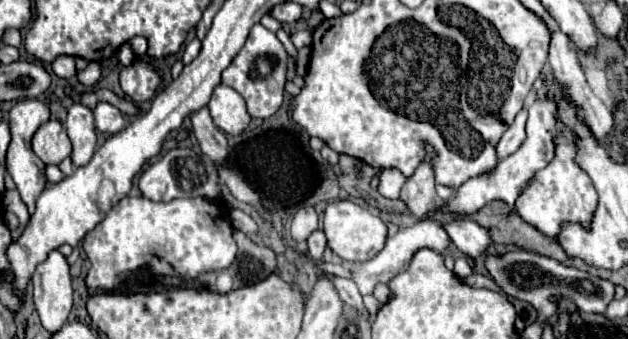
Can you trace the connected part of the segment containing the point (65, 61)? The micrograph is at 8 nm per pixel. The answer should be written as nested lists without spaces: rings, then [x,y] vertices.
[[[60,56],[51,66],[53,72],[63,79],[69,79],[76,74],[75,59],[72,56]]]

